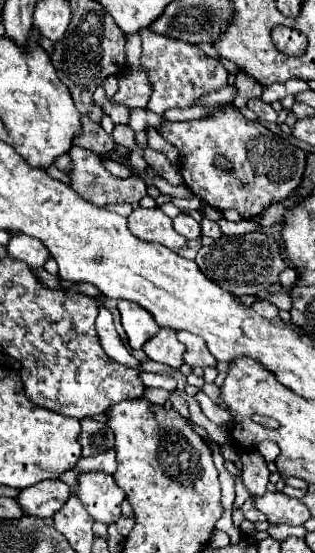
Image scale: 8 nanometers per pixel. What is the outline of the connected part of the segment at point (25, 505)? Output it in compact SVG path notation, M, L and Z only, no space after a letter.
M46 479L20 491L16 501L26 517L48 519L64 505L68 495L70 495L68 485L64 485L58 479Z

